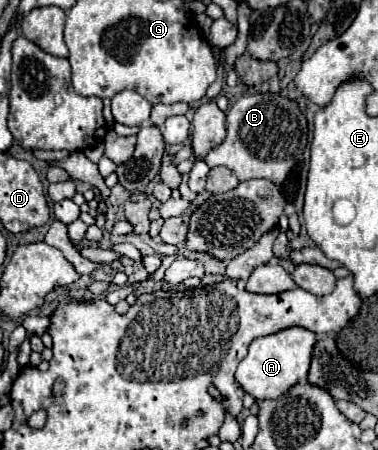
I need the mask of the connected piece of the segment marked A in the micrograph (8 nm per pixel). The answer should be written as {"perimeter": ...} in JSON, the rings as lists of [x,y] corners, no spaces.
{"perimeter":[[[287,327],[277,333],[257,337],[255,341],[251,341],[247,357],[237,367],[237,373],[235,373],[237,383],[247,393],[251,393],[257,401],[281,397],[289,387],[307,379],[315,341],[317,341],[317,335],[303,327]]]}

